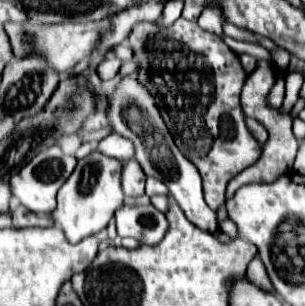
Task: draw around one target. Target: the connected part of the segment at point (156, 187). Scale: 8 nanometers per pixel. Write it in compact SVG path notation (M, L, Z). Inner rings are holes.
M148 177L146 179L146 195L148 197L154 197L154 195L168 195L168 189L162 181L154 179L154 177Z

